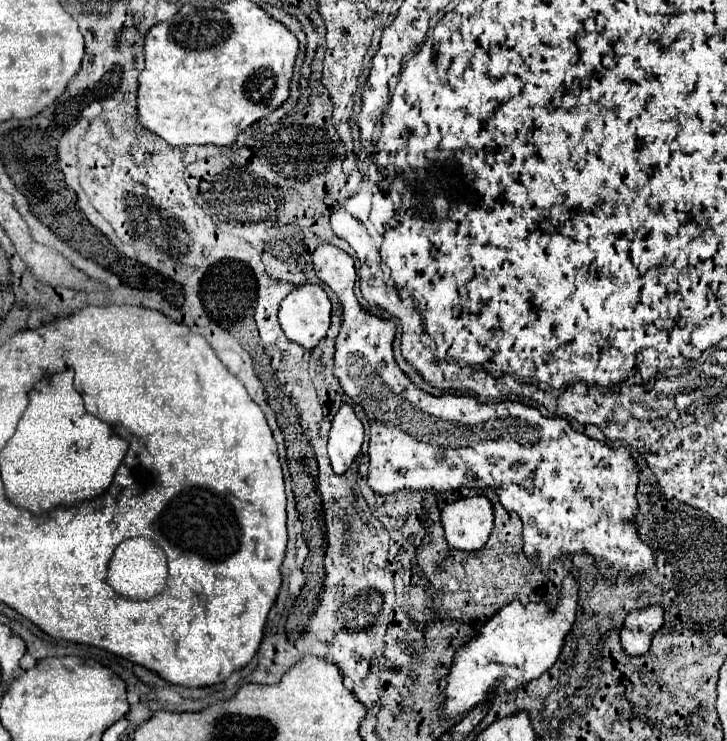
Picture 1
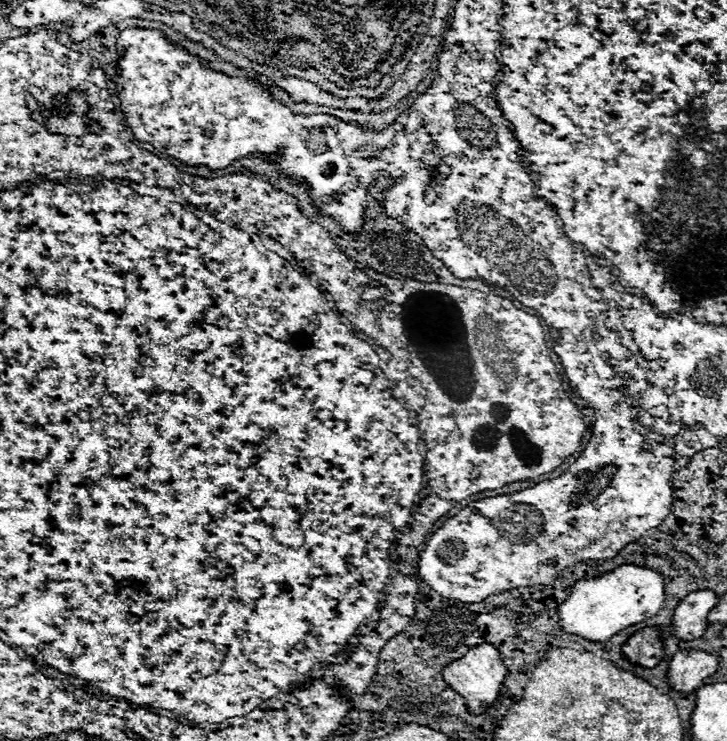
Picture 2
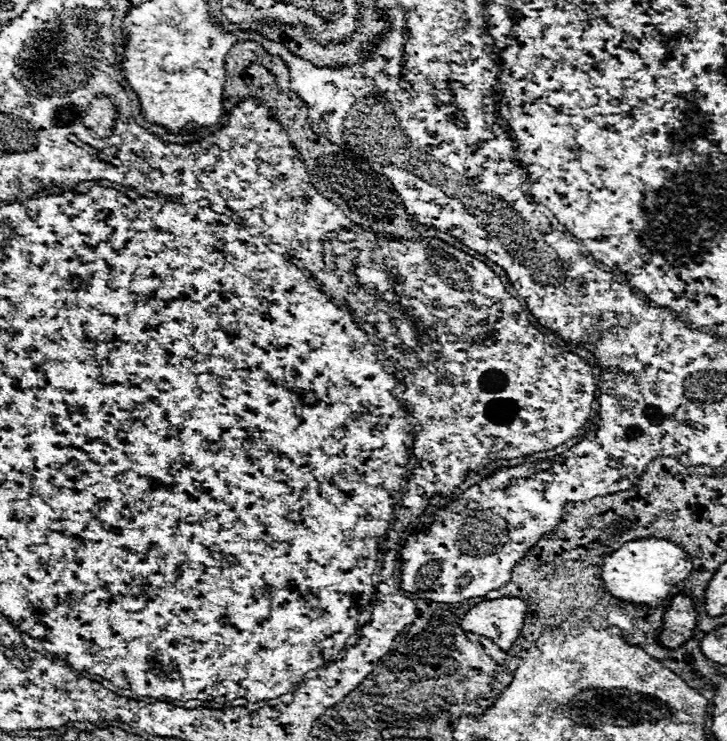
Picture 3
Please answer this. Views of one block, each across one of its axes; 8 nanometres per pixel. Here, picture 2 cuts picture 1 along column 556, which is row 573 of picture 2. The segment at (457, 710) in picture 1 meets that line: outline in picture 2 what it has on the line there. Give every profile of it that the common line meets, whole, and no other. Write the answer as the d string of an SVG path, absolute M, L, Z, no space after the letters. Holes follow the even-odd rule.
M634 564L618 566L596 578L582 578L574 584L570 596L556 608L564 632L578 634L590 642L606 642L620 630L656 616L664 606L664 582L654 570Z

